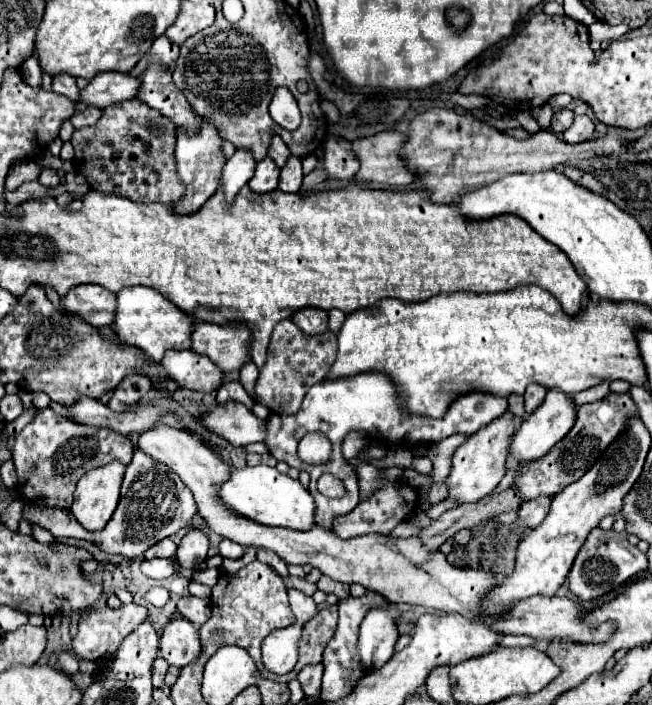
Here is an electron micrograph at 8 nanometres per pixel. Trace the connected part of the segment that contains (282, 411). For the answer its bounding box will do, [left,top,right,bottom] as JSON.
[254,319,334,415]

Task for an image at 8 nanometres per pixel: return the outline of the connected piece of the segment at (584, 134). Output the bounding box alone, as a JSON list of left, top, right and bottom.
[562,115,596,143]

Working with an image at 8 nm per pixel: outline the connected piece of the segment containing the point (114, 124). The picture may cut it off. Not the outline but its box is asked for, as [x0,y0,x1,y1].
[70,99,182,203]

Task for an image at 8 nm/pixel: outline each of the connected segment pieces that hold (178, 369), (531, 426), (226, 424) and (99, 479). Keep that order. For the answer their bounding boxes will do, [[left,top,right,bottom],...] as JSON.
[[160,349,222,393],[508,391,576,465],[202,403,266,447],[70,459,126,531]]

